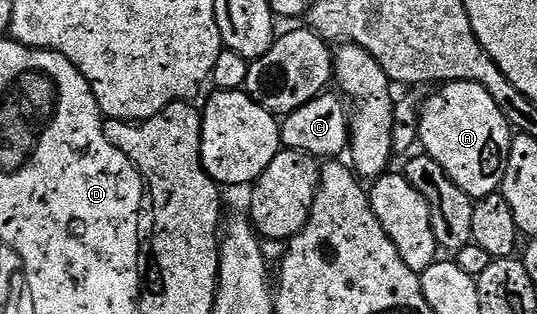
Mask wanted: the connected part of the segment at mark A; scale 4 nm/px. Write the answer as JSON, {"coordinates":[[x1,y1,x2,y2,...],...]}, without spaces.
{"coordinates":[[449,82,438,87,439,90,423,106,419,114,419,142,422,153,428,154,473,200,478,200,496,193,502,187,505,168,509,160,509,148,513,131,507,118,501,112,497,100,489,96,489,92,476,82]]}

